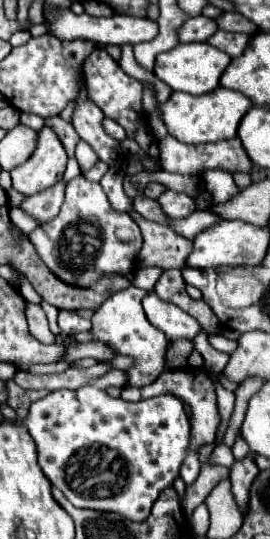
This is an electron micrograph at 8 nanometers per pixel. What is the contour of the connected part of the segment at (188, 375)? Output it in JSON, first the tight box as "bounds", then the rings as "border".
{"bounds":[121,367,219,485],"border":[[[195,367],[195,369],[183,369],[183,371],[165,371],[157,381],[153,381],[149,387],[123,387],[121,391],[121,399],[125,401],[143,401],[143,399],[151,399],[157,395],[175,395],[179,397],[183,403],[189,405],[191,411],[191,443],[187,449],[187,457],[181,463],[181,477],[185,481],[185,485],[191,485],[201,469],[199,463],[199,449],[203,445],[209,445],[215,441],[215,433],[219,427],[219,407],[217,407],[217,397],[215,397],[215,387],[211,383],[211,379],[207,377],[207,371],[203,367]]]}

